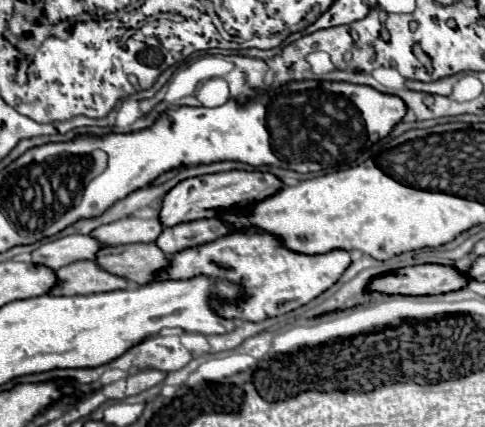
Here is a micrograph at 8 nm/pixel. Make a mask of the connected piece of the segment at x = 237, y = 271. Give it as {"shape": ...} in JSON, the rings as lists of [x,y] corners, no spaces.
{"shape":[[[235,232],[227,234],[227,238],[219,238],[215,242],[195,246],[191,250],[181,250],[179,254],[173,254],[171,258],[171,270],[163,274],[165,278],[193,278],[199,274],[205,274],[209,278],[221,278],[235,282],[243,286],[247,298],[221,304],[213,302],[215,310],[223,318],[233,318],[233,320],[249,320],[249,322],[261,322],[271,316],[281,316],[285,312],[291,312],[295,308],[305,306],[307,302],[315,300],[321,292],[331,288],[341,274],[349,268],[351,256],[345,250],[333,250],[329,254],[301,254],[285,248],[283,240],[275,234],[263,232]]]}

